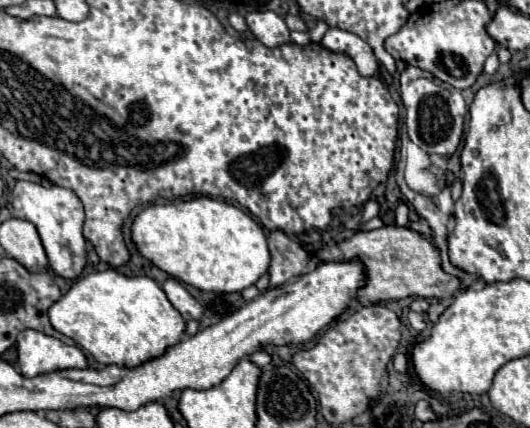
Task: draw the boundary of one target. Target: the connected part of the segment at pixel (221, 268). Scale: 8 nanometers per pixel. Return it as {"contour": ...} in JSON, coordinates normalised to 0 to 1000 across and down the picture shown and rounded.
{"contour":[[[398,460],[319,479],[281,479],[247,521],[247,563],[266,600],[379,680],[440,685],[481,666],[508,629],[496,530],[451,484]]]}

